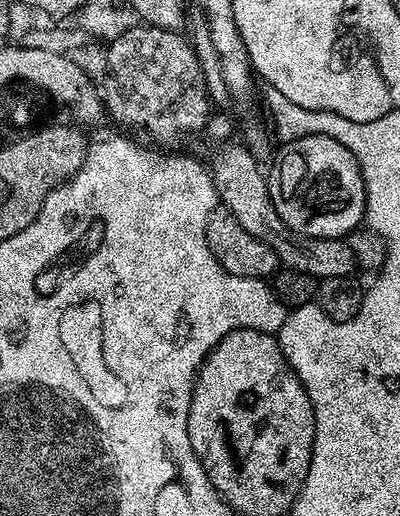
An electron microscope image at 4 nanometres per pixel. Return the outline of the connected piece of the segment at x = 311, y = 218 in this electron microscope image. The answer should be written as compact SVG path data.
M308 135L290 139L281 151L281 199L276 200L277 212L285 226L296 235L312 239L345 239L362 226L365 218L365 182L361 167L353 154L339 141L326 135Z

